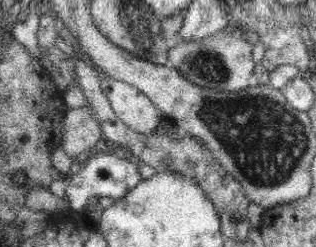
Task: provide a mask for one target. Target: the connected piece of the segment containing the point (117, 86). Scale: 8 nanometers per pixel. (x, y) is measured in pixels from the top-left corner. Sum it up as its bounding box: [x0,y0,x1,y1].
[100,75,163,134]

